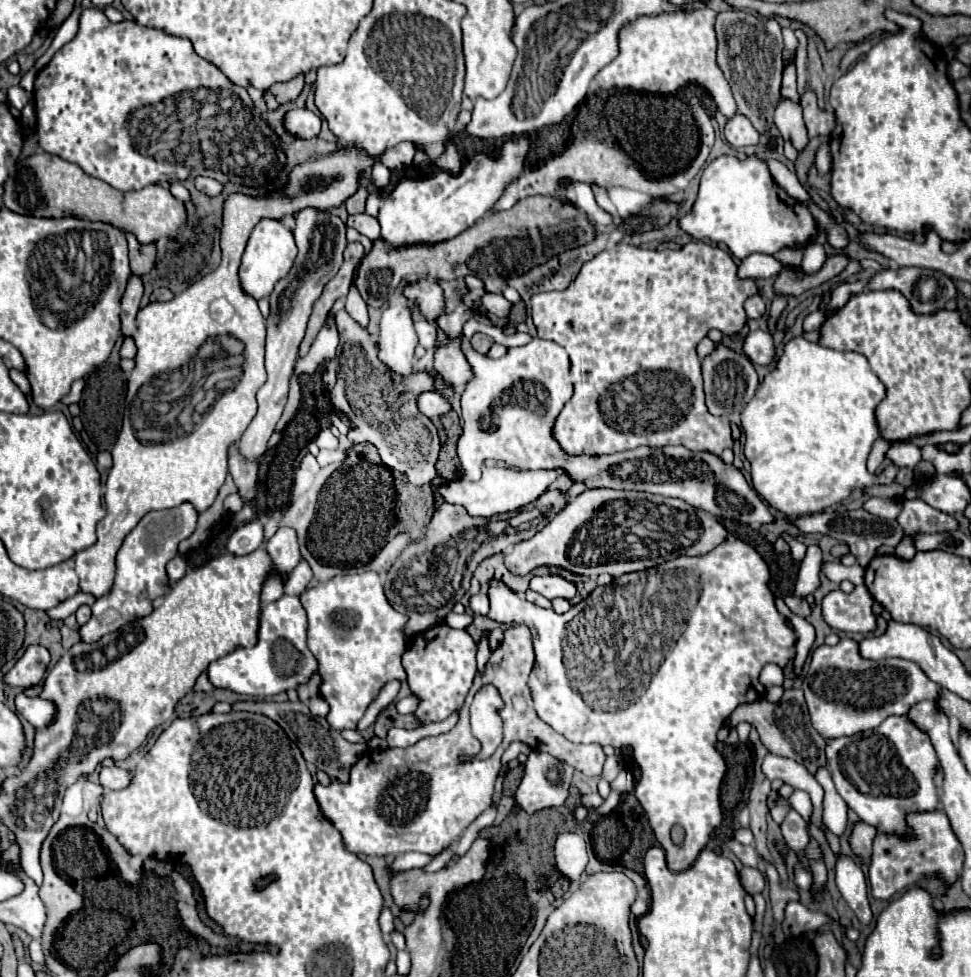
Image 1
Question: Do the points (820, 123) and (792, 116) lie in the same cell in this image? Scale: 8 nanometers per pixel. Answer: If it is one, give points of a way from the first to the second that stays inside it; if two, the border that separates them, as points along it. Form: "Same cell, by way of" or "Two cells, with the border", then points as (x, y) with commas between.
Two cells, with the border (799, 100), (800, 105), (802, 106), (804, 123), (806, 124), (808, 137), (810, 139)

